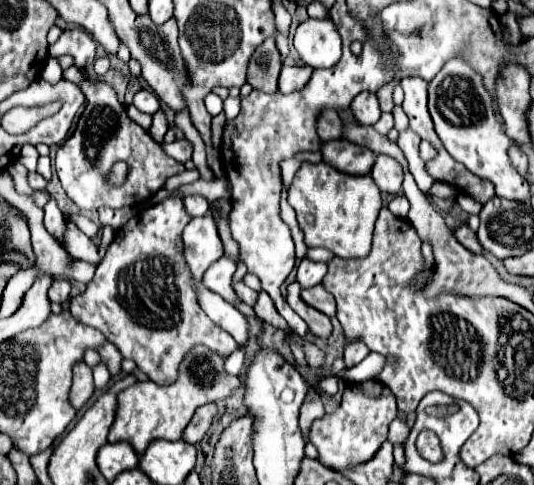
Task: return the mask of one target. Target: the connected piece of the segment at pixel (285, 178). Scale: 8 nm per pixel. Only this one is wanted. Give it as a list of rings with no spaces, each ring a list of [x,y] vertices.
[[[306,151],[306,153],[298,153],[298,155],[292,157],[292,159],[282,161],[282,163],[280,163],[280,169],[282,169],[282,185],[284,185],[284,187],[290,187],[292,179],[294,179],[294,173],[298,171],[298,167],[300,167],[302,161],[318,163],[318,161],[322,161],[322,157],[320,157],[320,153],[308,153],[308,151]]]

